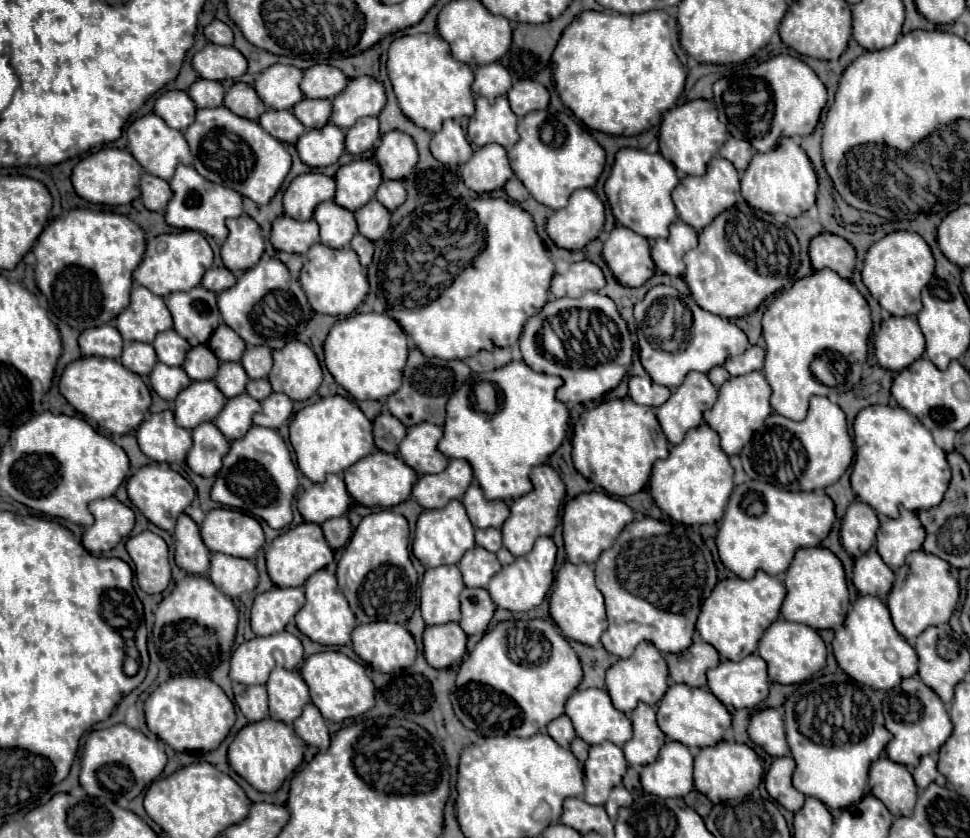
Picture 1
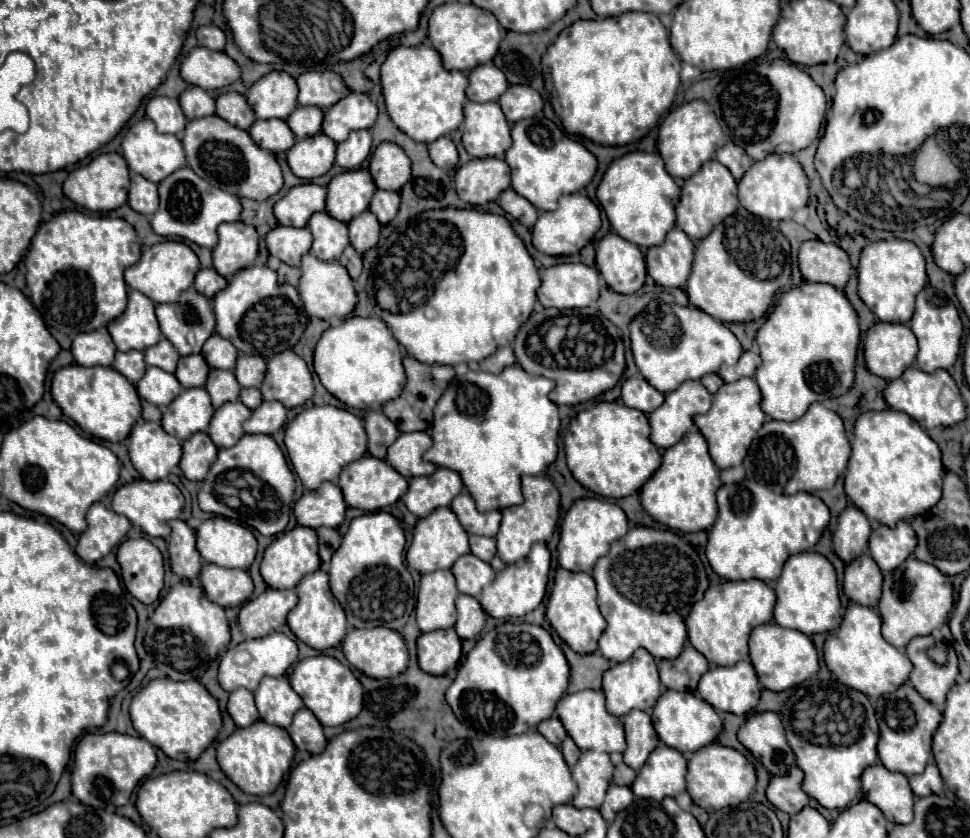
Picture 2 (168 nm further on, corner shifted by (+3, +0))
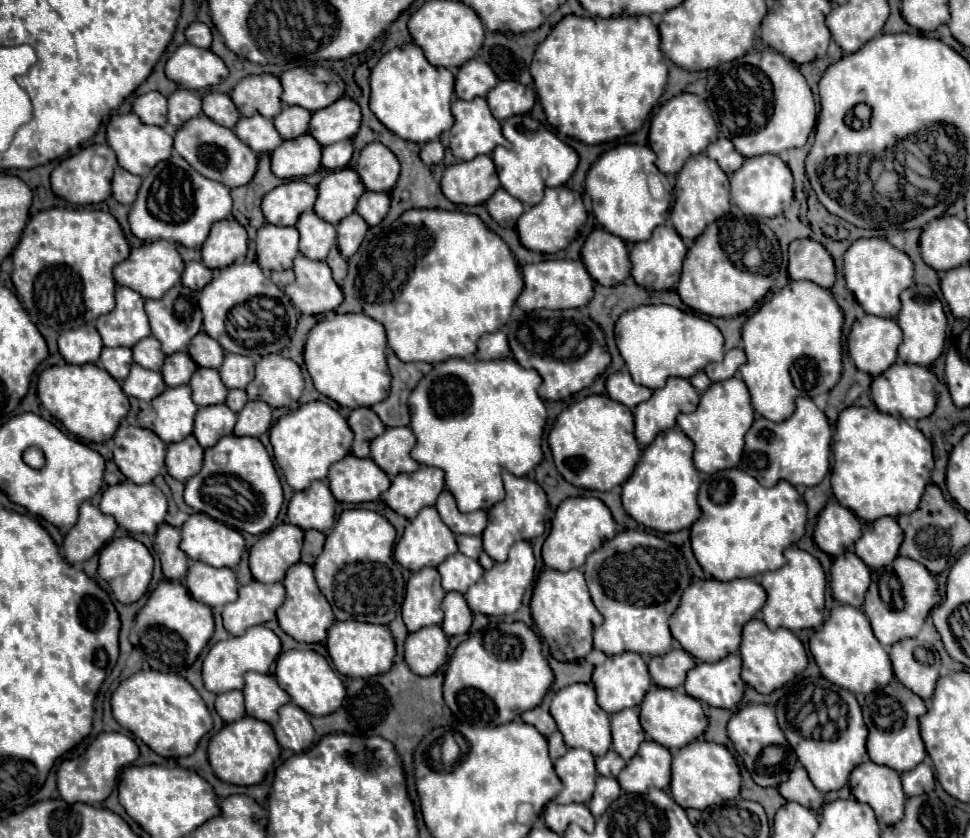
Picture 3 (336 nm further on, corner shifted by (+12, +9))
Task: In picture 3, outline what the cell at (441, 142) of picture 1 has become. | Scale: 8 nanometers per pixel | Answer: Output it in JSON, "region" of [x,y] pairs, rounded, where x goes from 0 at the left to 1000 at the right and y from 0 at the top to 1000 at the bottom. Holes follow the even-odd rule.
{"region":[[[441,168],[441,171],[437,171],[435,178],[433,178],[433,190],[437,192],[439,199],[456,195],[456,190],[458,190],[458,175],[456,175],[456,171],[454,168]]]}

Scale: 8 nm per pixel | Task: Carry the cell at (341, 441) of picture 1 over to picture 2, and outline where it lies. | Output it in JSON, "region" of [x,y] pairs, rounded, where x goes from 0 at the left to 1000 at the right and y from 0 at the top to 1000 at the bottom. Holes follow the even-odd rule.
{"region":[[[321,484],[308,492],[294,513],[294,532],[302,554],[302,561],[310,570],[316,585],[325,585],[331,575],[347,575],[354,556],[370,549],[378,542],[378,518],[374,501],[360,489],[345,484]]]}

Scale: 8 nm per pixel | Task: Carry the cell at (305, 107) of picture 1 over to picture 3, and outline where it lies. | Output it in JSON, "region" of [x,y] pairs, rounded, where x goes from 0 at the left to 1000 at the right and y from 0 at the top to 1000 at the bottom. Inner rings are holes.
{"region":[[[291,128],[291,132],[282,140],[285,156],[291,166],[305,166],[318,156],[322,135],[311,128]]]}

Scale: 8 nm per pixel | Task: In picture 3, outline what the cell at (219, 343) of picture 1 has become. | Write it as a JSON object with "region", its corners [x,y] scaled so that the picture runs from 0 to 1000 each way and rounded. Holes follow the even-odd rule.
{"region":[[[206,395],[198,409],[194,412],[194,424],[198,424],[198,431],[204,438],[216,438],[216,440],[227,440],[231,431],[231,416],[214,402],[210,395]]]}

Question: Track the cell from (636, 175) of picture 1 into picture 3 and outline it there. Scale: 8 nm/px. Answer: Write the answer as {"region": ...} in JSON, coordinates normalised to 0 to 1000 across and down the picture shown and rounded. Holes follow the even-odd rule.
{"region":[[[637,173],[616,187],[604,209],[604,230],[610,237],[610,252],[616,266],[631,280],[643,285],[645,290],[658,290],[670,285],[672,276],[682,268],[691,249],[691,230],[682,237],[674,237],[668,226],[668,209],[674,206],[689,223],[687,209],[682,209],[674,197],[674,180],[662,173]]]}

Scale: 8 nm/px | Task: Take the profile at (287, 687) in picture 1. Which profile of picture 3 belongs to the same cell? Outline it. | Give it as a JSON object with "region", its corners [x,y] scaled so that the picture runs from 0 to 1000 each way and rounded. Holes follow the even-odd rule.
{"region":[[[256,803],[252,805],[252,832],[254,832],[254,851],[262,858],[274,860],[282,865],[287,860],[287,846],[299,839],[295,825],[291,825],[280,805]]]}

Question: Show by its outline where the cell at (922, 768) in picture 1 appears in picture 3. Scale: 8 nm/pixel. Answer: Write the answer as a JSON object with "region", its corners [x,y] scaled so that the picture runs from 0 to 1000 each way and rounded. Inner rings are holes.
{"region":[[[948,911],[940,920],[930,922],[930,937],[932,937],[932,946],[936,951],[951,949],[951,946],[961,946],[961,942],[963,942],[963,922],[955,911]]]}

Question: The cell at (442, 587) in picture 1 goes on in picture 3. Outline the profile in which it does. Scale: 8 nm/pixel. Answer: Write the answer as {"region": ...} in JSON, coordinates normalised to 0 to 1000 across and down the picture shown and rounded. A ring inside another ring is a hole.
{"region":[[[437,677],[435,681],[425,684],[414,720],[414,739],[421,755],[433,753],[433,748],[441,746],[454,746],[458,736],[454,727],[456,715],[458,703],[454,698],[454,686],[449,679]]]}

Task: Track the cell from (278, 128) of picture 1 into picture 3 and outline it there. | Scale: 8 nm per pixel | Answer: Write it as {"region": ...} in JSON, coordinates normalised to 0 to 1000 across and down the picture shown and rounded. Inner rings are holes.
{"region":[[[270,137],[247,140],[239,156],[243,156],[243,163],[252,173],[260,175],[260,180],[264,180],[264,185],[280,183],[291,171],[291,163],[287,161],[280,142],[274,142]]]}

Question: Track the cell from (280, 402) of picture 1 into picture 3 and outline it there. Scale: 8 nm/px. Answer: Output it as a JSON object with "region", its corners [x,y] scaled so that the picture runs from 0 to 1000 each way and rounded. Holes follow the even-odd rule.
{"region":[[[256,479],[252,488],[245,493],[245,502],[241,510],[243,521],[268,521],[280,507],[280,486],[272,479]]]}

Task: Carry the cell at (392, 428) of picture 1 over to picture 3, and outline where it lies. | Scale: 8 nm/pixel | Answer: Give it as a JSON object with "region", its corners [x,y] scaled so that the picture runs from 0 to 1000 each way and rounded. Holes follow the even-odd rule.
{"region":[[[369,486],[359,495],[359,507],[365,517],[363,541],[367,545],[381,545],[381,526],[388,519],[394,519],[398,512],[392,498],[379,486]]]}

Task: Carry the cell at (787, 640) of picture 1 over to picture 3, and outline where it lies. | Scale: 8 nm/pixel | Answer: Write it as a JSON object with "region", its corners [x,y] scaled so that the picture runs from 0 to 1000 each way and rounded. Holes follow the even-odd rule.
{"region":[[[775,739],[767,746],[763,784],[765,784],[765,810],[769,813],[769,817],[777,820],[781,827],[788,827],[788,829],[808,820],[823,803],[827,803],[833,794],[831,774],[816,753],[812,753],[812,751],[796,753],[784,739]]]}

